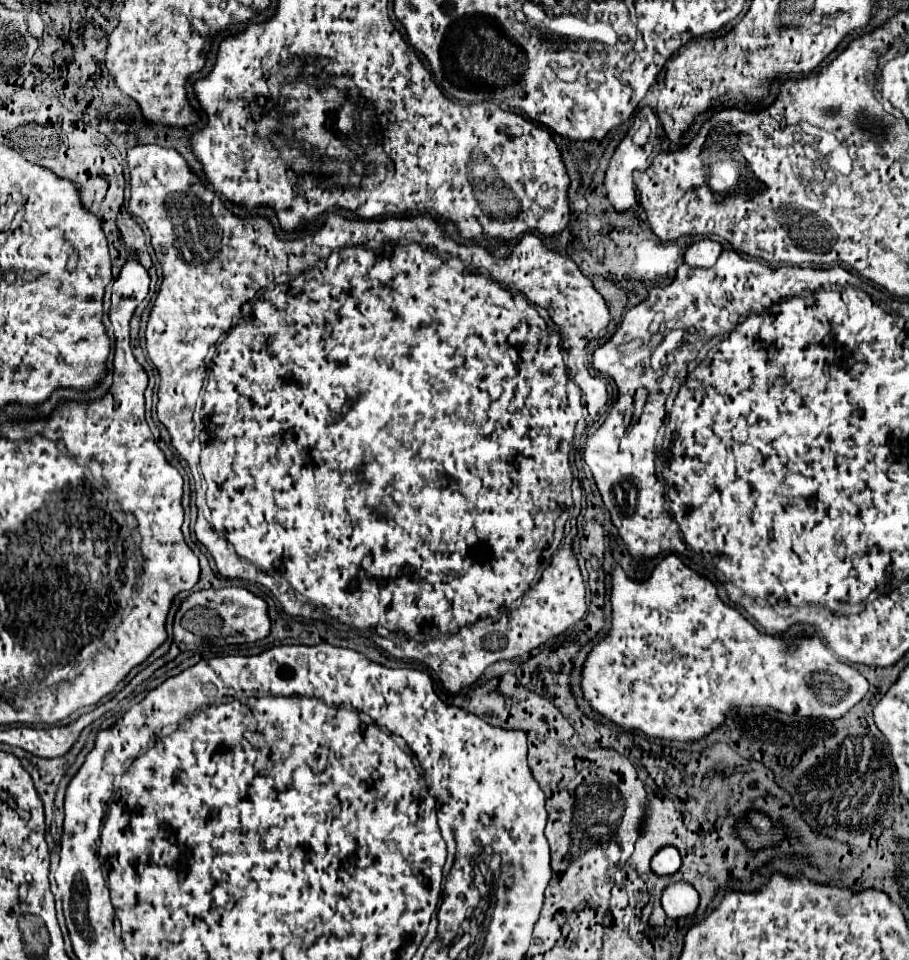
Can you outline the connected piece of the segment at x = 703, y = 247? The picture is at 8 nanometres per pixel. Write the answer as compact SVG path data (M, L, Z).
M701 239L693 243L685 253L685 263L691 267L713 267L719 259L723 247L719 241L713 239Z

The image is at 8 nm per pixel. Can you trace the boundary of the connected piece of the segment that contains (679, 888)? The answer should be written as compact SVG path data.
M677 881L677 883L663 889L661 903L663 903L665 913L671 919L687 917L687 915L695 913L697 905L699 905L699 895L693 889L693 885L685 883L685 881Z

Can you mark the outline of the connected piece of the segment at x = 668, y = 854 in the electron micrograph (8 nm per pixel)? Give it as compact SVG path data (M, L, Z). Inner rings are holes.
M671 845L659 849L651 859L651 869L657 875L673 875L681 867L681 855Z

